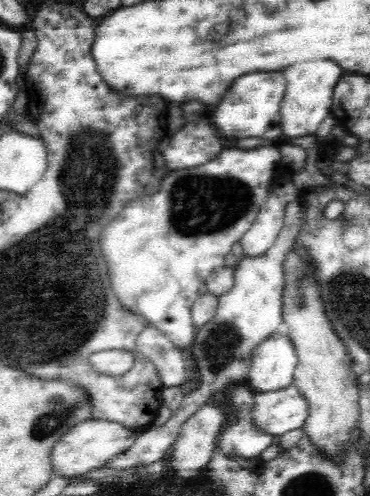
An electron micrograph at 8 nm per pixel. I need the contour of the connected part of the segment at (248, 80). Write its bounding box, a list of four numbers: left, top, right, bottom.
[213,73,286,139]

